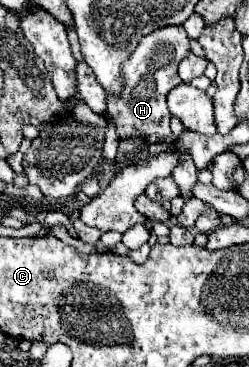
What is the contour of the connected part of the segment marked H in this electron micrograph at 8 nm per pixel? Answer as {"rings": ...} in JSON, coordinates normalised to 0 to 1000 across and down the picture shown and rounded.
{"rings":[[[659,71],[562,109],[530,153],[490,174],[482,213],[498,223],[482,262],[434,256],[426,262],[426,316],[450,327],[474,376],[514,376],[538,365],[578,365],[578,371],[683,371],[683,305],[667,289],[667,256],[723,229],[715,207],[715,174],[723,163],[755,147],[763,120],[747,82],[731,71]]]}

